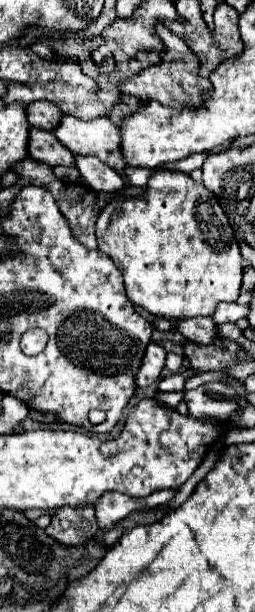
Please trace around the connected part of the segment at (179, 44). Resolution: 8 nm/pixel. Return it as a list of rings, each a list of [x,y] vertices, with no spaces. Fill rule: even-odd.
[[[157,23],[157,37],[161,37],[161,43],[165,43],[165,51],[159,51],[161,61],[155,65],[149,65],[141,73],[137,73],[135,77],[131,77],[129,81],[119,85],[119,91],[133,95],[137,99],[155,99],[167,107],[187,107],[187,105],[199,107],[203,103],[201,91],[209,89],[211,85],[207,79],[199,77],[197,57],[189,51],[185,41],[181,41],[177,35],[173,35],[163,23]]]

